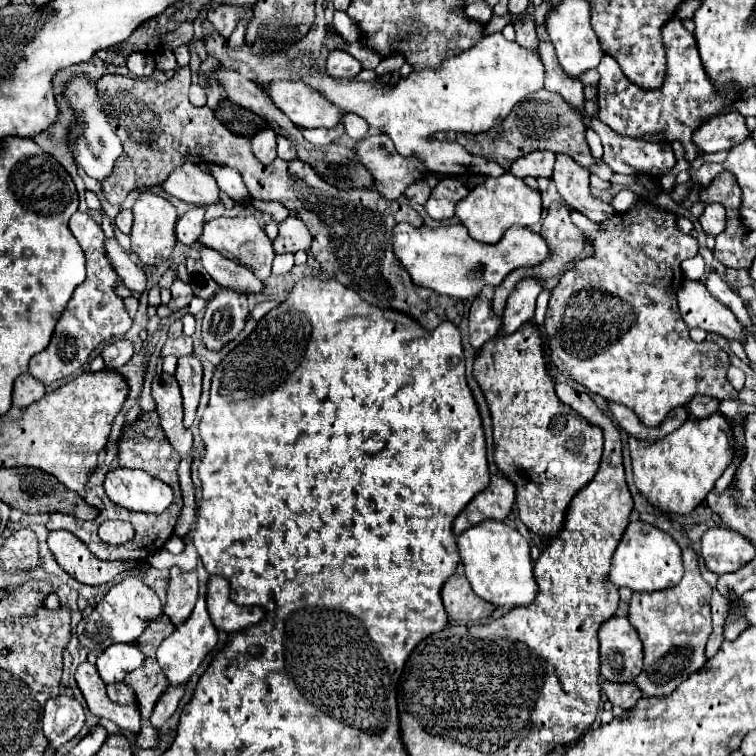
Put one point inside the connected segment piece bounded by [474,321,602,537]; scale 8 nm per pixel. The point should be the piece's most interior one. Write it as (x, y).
(549, 452)

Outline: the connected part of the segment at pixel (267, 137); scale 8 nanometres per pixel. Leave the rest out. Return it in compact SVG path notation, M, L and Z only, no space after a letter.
M272 129L258 131L252 137L252 151L260 163L272 163L276 159L276 133Z

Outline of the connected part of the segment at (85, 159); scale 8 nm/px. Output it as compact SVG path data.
M80 75L80 77L74 77L70 83L68 83L68 89L66 89L66 101L72 105L72 109L76 111L76 117L74 117L74 123L72 125L80 125L84 131L82 135L78 137L76 141L76 149L72 151L76 163L94 179L102 181L104 177L112 175L112 169L114 169L114 163L116 159L120 157L122 153L122 145L120 145L120 139L116 137L116 133L112 131L112 125L108 123L106 115L104 115L104 109L102 109L102 101L100 101L100 95L96 93L96 83L94 81L88 81L86 75Z

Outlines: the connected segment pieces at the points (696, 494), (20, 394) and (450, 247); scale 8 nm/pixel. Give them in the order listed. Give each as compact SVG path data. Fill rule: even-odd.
M714 413L698 421L692 419L690 423L694 425L694 429L690 429L684 421L684 425L678 427L674 433L666 435L660 441L648 443L648 447L644 439L628 439L634 483L646 497L646 501L664 513L686 515L694 511L706 499L708 491L716 485L734 457L734 449L730 443L732 431L722 413Z
M22 373L14 381L14 393L12 393L12 403L16 407L26 407L38 399L42 399L46 393L46 385L42 381L36 381L30 373Z
M398 223L392 237L394 253L400 265L408 271L414 285L428 287L440 295L450 295L456 299L470 299L484 289L484 285L500 285L504 277L518 267L532 267L548 257L546 241L528 227L512 227L504 237L494 243L480 243L468 235L464 225L440 225L440 227L412 227L408 223Z

